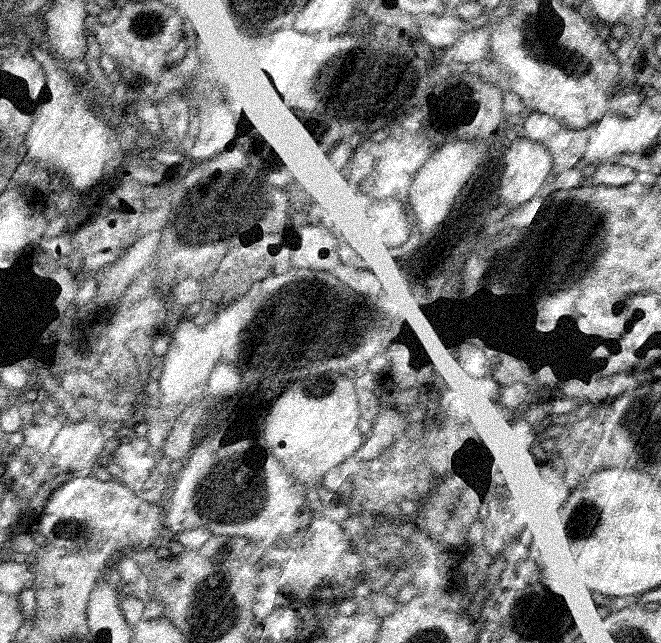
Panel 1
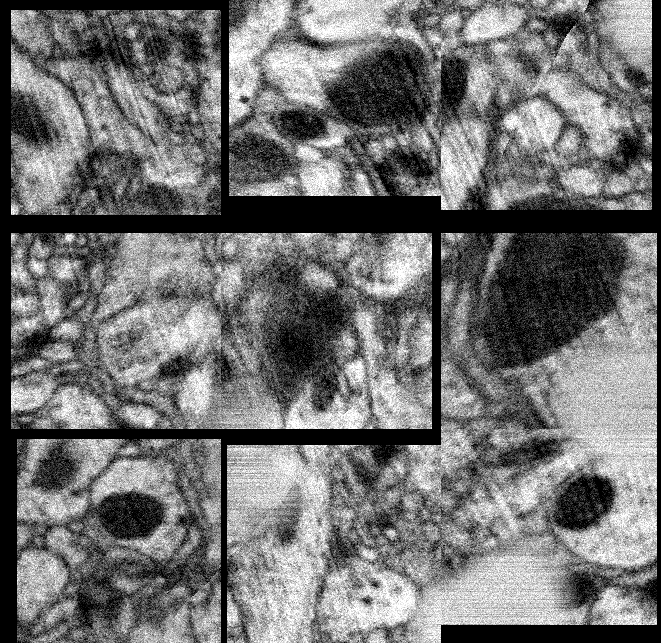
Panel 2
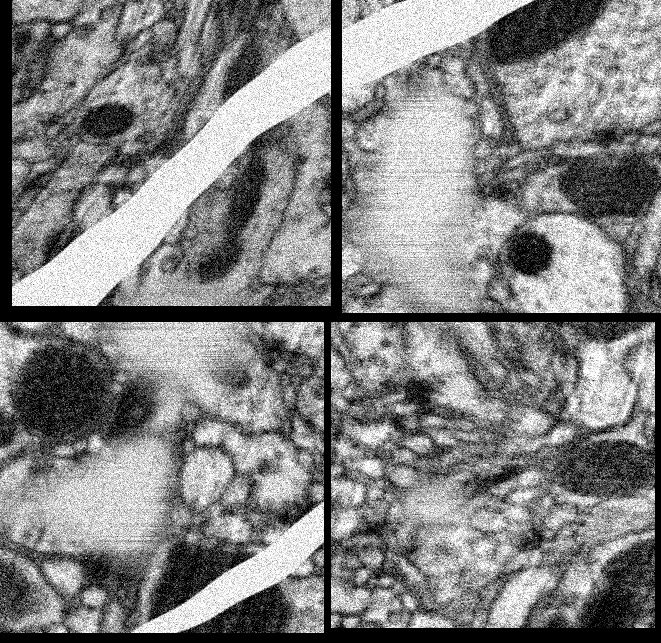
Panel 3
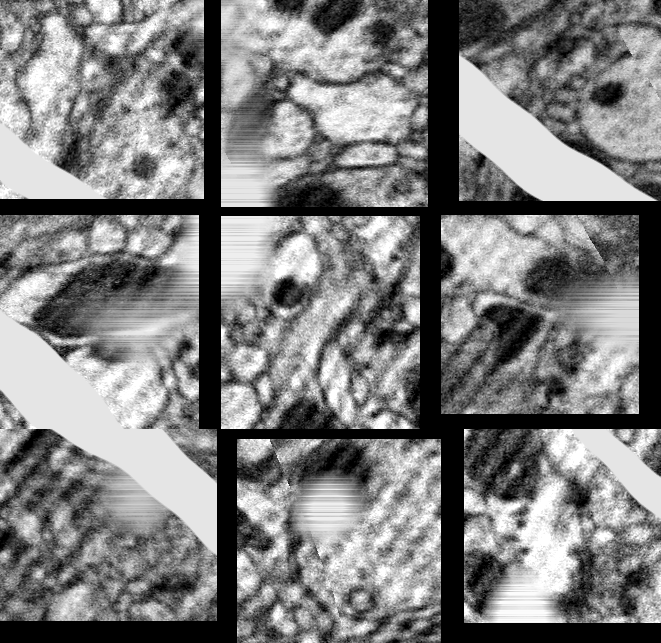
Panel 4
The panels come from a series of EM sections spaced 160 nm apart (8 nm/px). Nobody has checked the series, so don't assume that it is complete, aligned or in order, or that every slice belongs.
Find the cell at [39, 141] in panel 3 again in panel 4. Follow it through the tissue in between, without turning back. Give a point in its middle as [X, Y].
[248, 361]

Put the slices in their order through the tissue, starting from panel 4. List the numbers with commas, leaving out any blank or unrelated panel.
4, 1, 3, 2

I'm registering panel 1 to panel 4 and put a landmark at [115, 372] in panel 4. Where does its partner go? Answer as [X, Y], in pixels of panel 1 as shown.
[315, 416]

